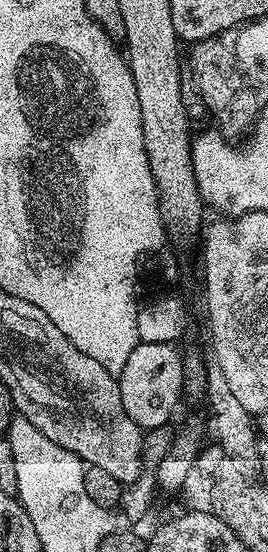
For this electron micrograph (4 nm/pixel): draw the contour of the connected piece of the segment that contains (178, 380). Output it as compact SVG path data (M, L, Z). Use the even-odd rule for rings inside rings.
M139 343L130 358L126 358L126 366L122 366L122 374L118 378L122 406L130 419L142 430L169 423L180 404L184 387L184 366L182 352L176 347L175 343Z

